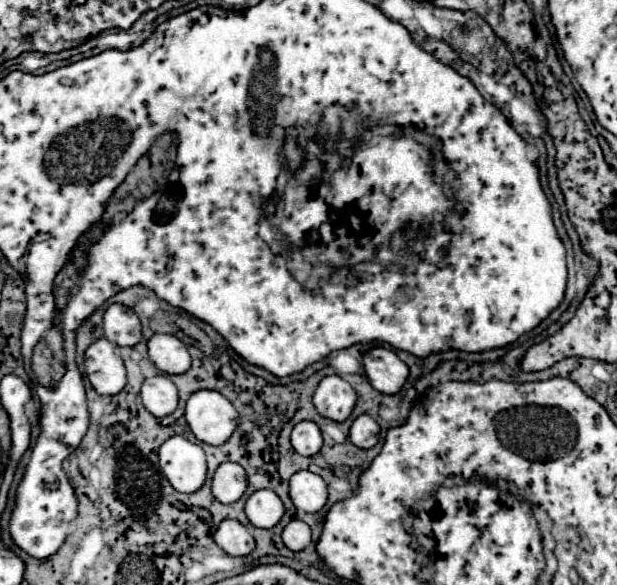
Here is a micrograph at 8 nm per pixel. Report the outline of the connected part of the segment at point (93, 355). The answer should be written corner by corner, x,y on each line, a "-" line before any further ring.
101,338
101,340
93,342
85,350
85,372
87,372
87,378
89,378
91,386
97,390
97,394
117,394
127,384
123,360
115,354
115,346
107,338

